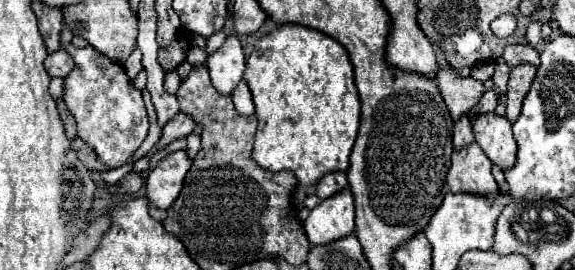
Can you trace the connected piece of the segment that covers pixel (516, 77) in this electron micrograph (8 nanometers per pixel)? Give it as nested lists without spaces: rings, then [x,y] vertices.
[[[520,64],[512,68],[510,80],[508,80],[508,92],[506,92],[506,118],[510,122],[516,122],[522,110],[522,102],[530,90],[530,84],[536,76],[536,66]]]

